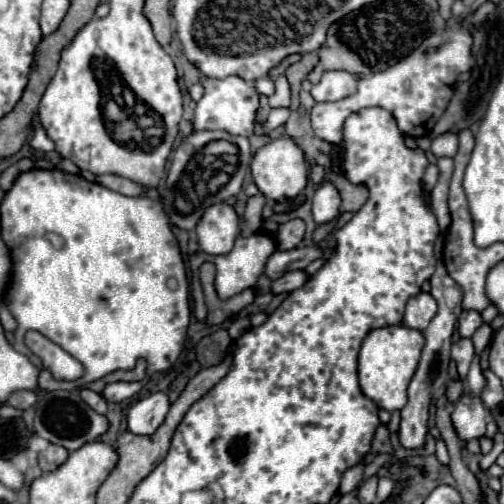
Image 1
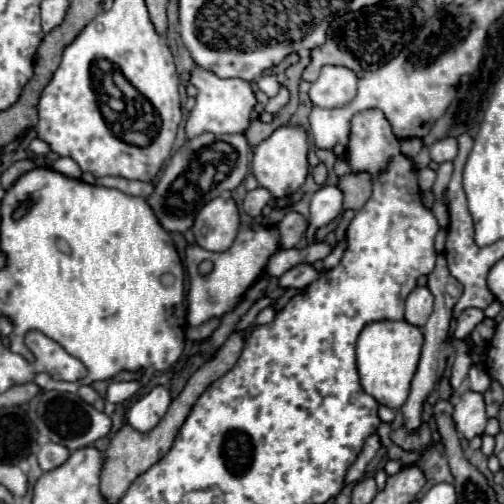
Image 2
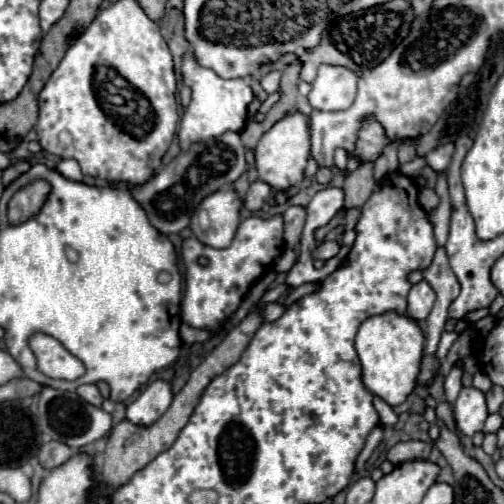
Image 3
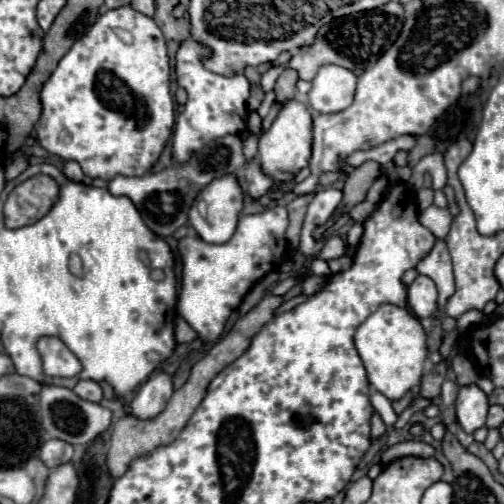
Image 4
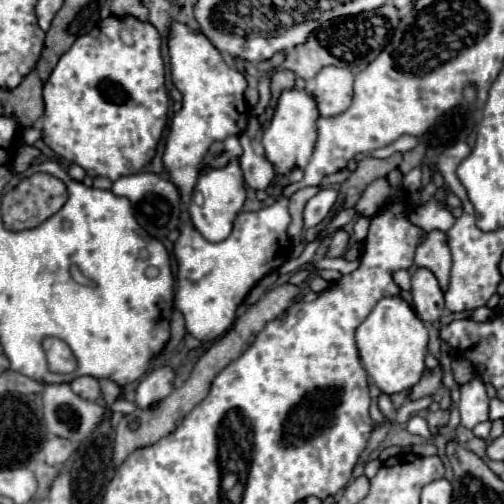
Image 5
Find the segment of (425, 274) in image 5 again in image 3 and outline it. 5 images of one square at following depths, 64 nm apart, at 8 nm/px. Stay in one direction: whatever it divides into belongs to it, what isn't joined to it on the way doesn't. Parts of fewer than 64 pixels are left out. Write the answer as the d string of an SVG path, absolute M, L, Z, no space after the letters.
M422 280L420 284L414 284L408 294L408 316L418 322L426 320L434 306L434 300L436 300L436 294L432 292L426 280Z

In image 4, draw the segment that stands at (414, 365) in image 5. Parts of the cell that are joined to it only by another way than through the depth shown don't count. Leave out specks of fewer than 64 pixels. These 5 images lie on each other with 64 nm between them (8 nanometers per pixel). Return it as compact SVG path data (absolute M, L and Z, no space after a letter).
M392 304L380 306L358 326L354 344L366 368L368 382L388 400L400 400L408 390L420 384L426 358L426 334L420 320L406 308L396 308Z

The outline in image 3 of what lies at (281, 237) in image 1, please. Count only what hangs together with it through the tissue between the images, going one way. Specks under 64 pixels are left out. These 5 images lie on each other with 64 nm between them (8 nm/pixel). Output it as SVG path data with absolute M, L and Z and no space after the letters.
M290 206L284 212L284 242L286 242L286 248L294 248L300 242L304 220L306 220L306 210L300 208L300 206Z

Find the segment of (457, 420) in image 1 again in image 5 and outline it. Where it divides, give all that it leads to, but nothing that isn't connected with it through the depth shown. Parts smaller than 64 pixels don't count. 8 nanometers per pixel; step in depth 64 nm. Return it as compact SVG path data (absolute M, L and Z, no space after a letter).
M474 378L468 384L462 384L460 386L460 402L458 402L462 426L472 430L476 424L486 422L488 420L488 404L490 404L490 398L486 396L486 388L480 378Z

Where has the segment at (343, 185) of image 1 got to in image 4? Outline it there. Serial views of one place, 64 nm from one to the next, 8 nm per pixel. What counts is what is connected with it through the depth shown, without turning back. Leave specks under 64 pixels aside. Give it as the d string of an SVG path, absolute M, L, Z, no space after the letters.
M368 160L364 162L362 166L354 168L348 176L346 176L346 182L344 182L344 200L342 200L342 208L344 210L350 210L354 208L356 204L364 202L366 200L366 194L370 190L370 186L374 184L374 180L378 178L380 174L380 166L374 162L374 160Z

